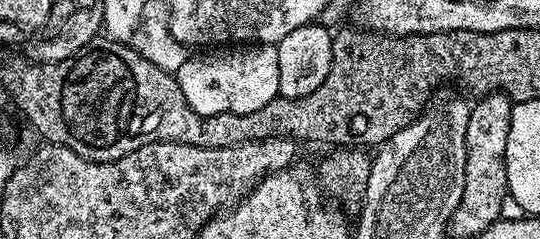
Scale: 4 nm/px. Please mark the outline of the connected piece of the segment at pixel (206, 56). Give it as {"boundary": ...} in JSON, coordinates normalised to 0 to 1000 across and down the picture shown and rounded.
{"boundary":[[[506,180],[476,188],[413,188],[402,205],[381,205],[372,222],[346,226],[344,251],[326,301],[333,356],[333,389],[341,389],[341,423],[363,473],[398,481],[400,473],[469,473],[474,456],[496,439],[496,423],[517,410],[519,255],[515,205]]]}

